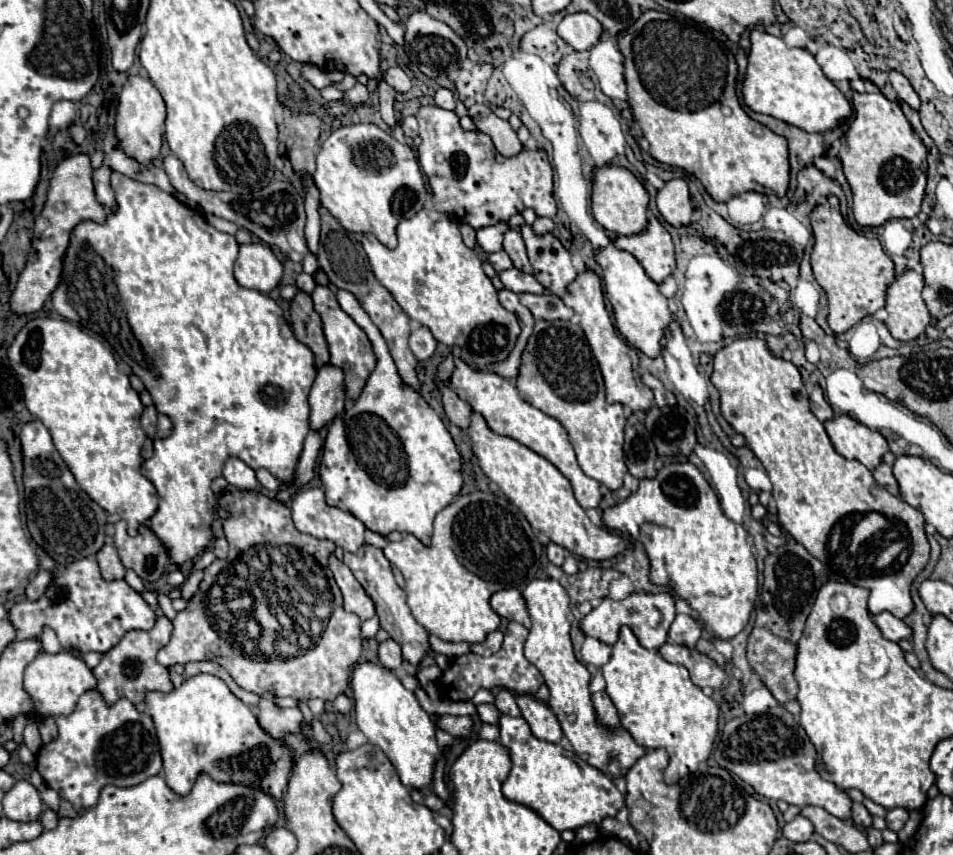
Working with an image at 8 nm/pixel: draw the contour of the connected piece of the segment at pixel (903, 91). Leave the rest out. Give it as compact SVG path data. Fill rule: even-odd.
M890 70L890 84L892 84L892 88L896 90L896 94L904 100L904 102L908 102L914 110L918 110L920 108L920 98L918 98L918 94L914 92L914 88L910 86L910 82L898 72L898 70Z

